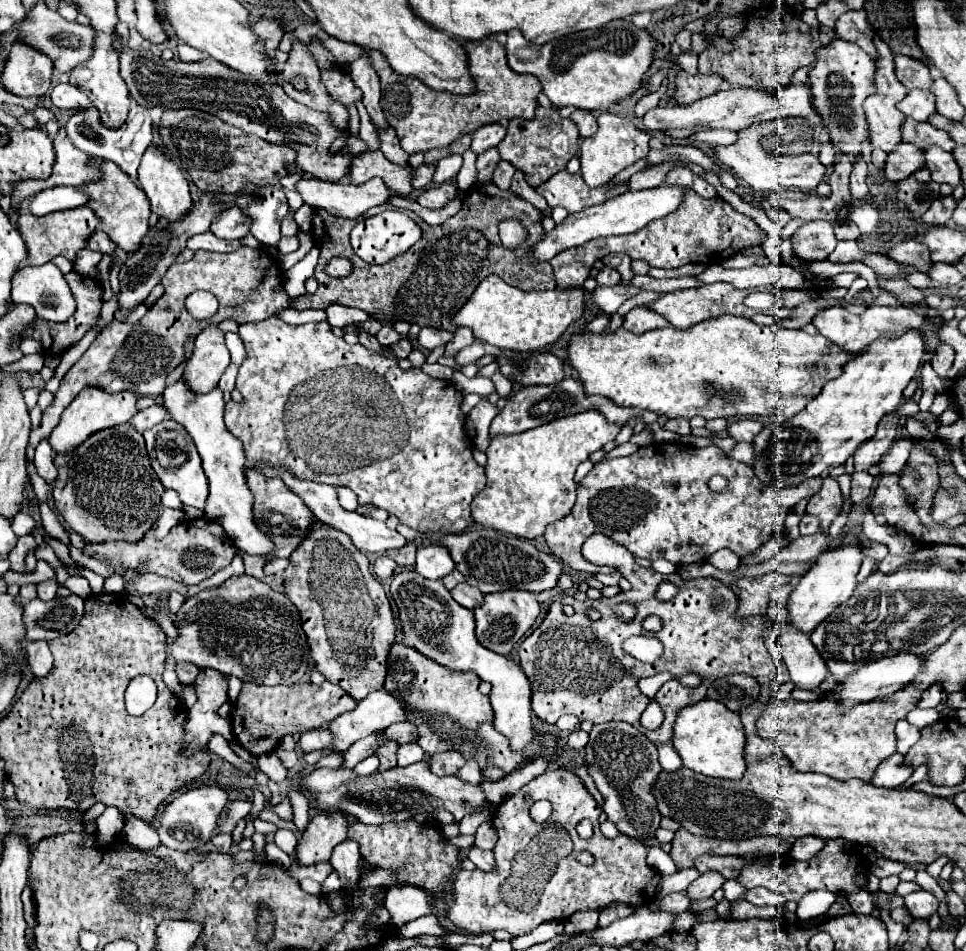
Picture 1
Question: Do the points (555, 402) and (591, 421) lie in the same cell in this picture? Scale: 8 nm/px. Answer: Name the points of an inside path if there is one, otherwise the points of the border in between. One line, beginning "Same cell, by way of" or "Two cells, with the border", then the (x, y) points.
Two cells, with the border (528, 431), (551, 423), (555, 419), (570, 417), (571, 415), (590, 410), (599, 411), (608, 424), (622, 426)

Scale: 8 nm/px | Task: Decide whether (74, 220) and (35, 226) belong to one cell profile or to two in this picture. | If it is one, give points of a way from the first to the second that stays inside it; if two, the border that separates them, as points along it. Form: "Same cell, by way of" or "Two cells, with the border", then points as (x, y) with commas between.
Same cell, by way of (54, 223)

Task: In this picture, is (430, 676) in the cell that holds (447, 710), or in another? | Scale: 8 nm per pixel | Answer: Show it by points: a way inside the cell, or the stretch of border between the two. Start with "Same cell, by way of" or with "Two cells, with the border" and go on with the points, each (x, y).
Same cell, by way of (432, 695)

